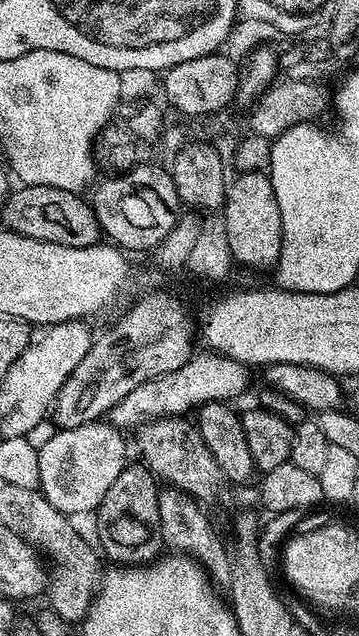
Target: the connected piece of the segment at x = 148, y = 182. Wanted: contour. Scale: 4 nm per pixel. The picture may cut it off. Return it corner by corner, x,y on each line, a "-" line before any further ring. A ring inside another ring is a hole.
140,162
134,168
112,176
115,176
112,180
105,181
103,185
100,183
94,189
93,207
102,233
110,243
128,253
158,249
159,243
181,219
181,201
170,171
166,167

